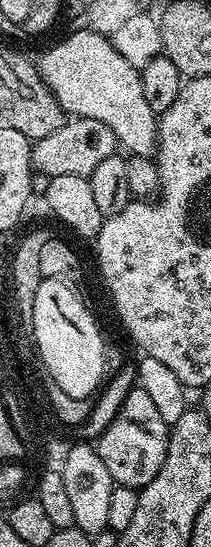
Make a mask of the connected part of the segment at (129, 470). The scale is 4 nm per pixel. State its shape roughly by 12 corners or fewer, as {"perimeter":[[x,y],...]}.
{"perimeter":[[133,388],[95,441],[113,484],[140,491],[170,426]]}

